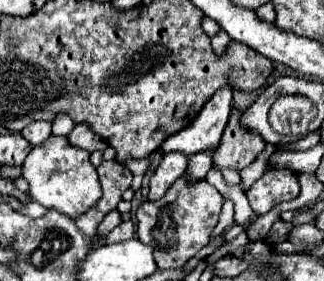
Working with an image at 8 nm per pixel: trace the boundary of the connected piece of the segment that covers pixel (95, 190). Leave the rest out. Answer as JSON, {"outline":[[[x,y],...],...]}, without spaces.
{"outline":[[[49,137],[47,145],[33,147],[23,163],[23,177],[29,183],[29,195],[33,197],[33,201],[71,219],[77,219],[93,209],[103,195],[97,171],[89,161],[89,153],[85,149],[71,147],[67,143],[67,137]]]}

